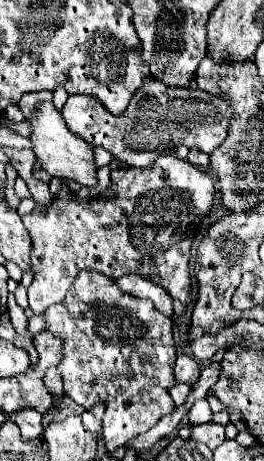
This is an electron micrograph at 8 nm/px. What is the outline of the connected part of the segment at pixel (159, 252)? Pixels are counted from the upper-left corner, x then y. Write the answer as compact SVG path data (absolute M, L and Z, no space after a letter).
M160 156L150 168L128 168L114 170L116 190L108 198L92 198L88 202L72 200L70 196L56 196L48 206L36 206L30 214L22 218L26 230L30 232L34 252L32 264L36 268L34 282L28 288L28 300L34 314L44 314L46 308L64 300L66 290L76 280L80 270L102 272L106 276L126 276L140 274L162 286L172 298L184 304L190 298L190 244L200 226L200 220L210 212L214 198L214 178L206 172L194 168L188 160L176 156Z

